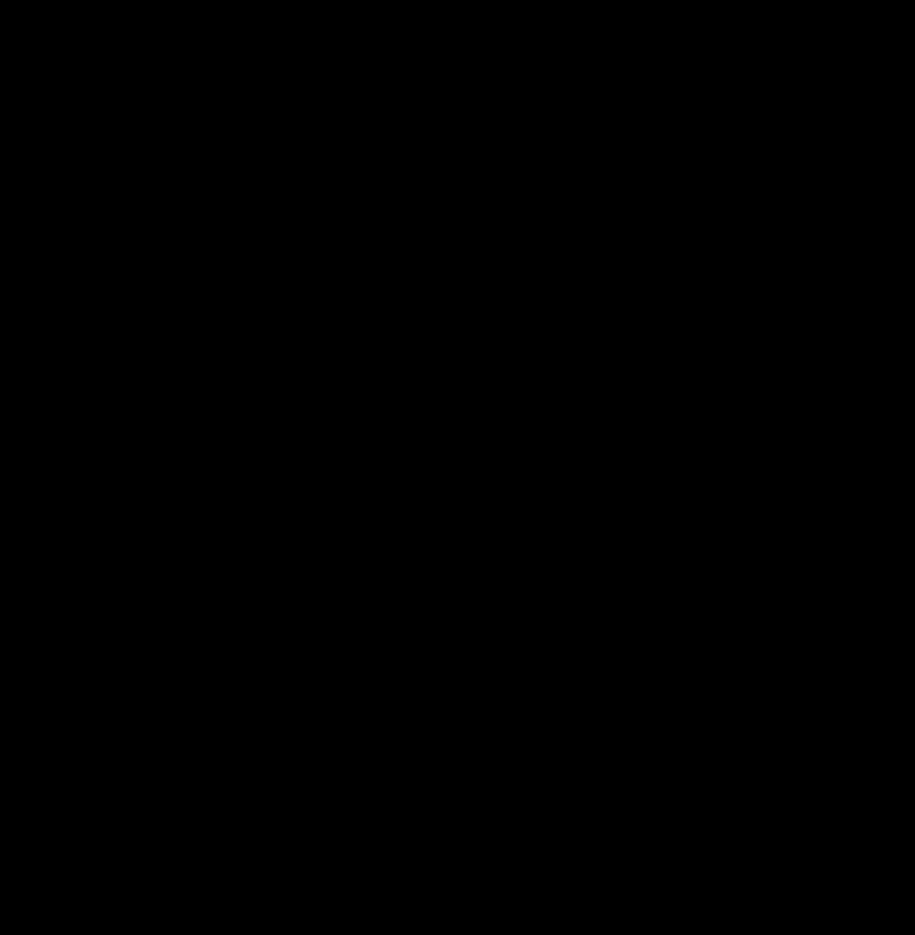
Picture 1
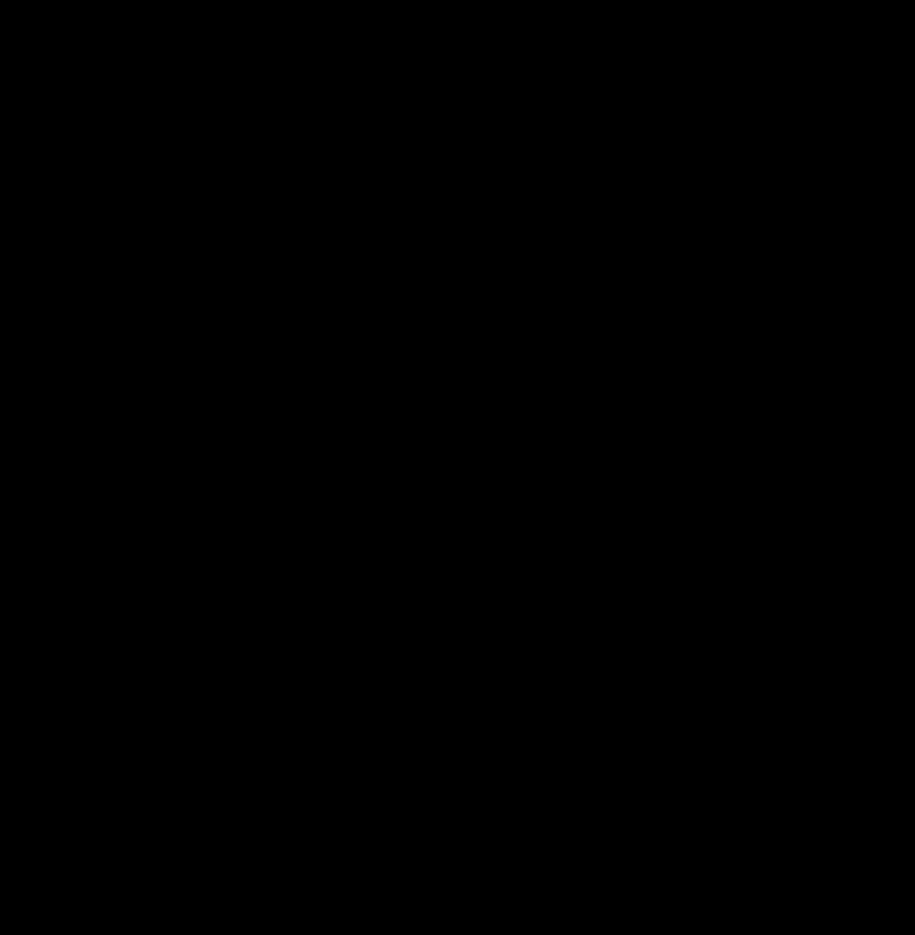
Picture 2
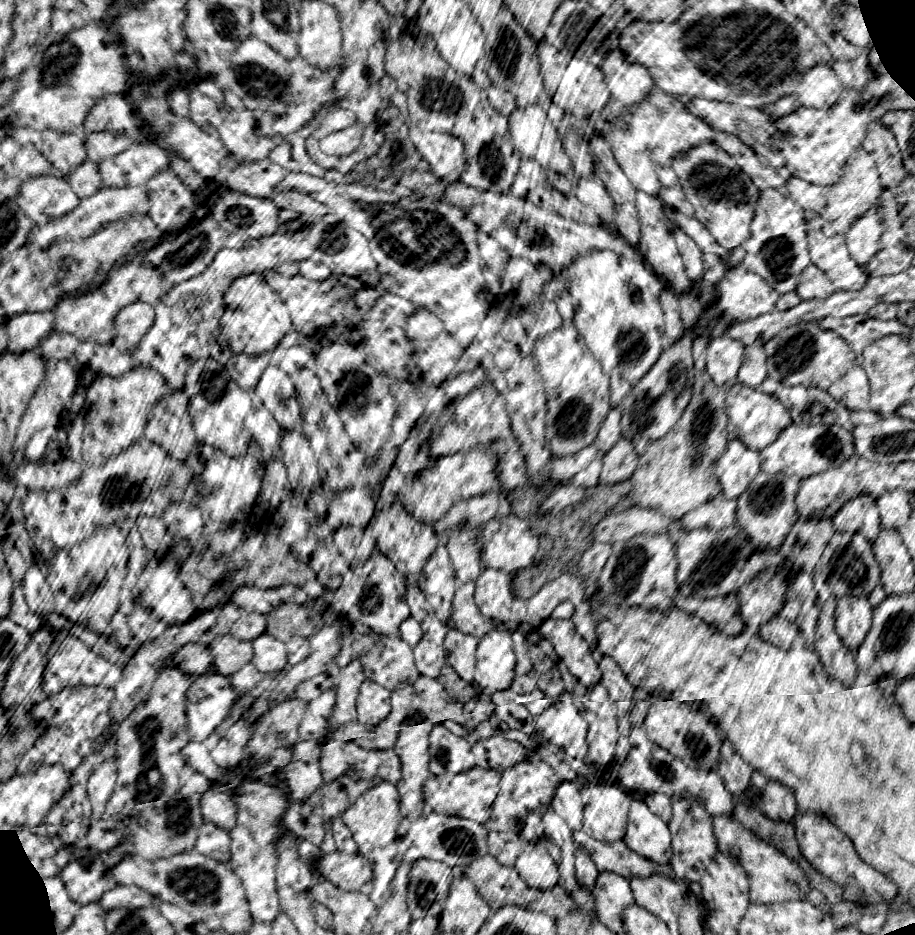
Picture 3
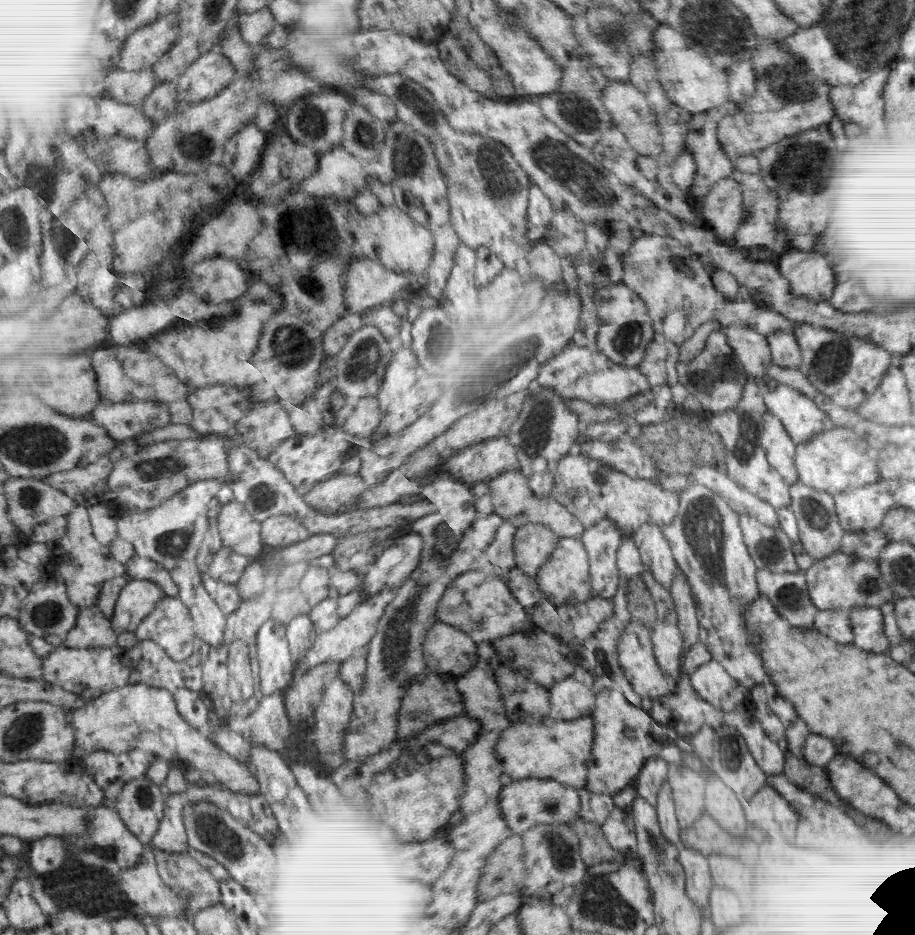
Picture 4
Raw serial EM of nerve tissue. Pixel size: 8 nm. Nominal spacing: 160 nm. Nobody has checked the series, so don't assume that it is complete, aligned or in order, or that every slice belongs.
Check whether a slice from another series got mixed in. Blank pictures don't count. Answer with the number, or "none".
none

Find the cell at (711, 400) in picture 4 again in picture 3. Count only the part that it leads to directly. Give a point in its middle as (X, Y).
(661, 397)

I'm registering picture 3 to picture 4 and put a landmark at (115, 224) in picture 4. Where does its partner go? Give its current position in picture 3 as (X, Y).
(54, 263)

